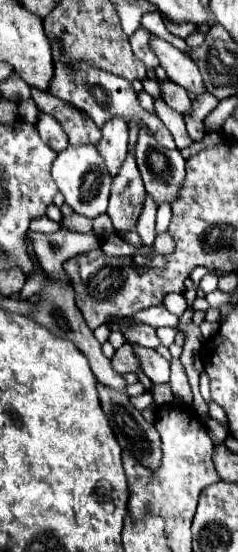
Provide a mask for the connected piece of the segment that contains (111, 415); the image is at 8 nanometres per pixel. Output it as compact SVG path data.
M99 385L99 399L101 399L101 407L103 407L103 411L105 411L105 415L107 415L109 423L111 423L111 429L113 429L119 445L125 451L129 451L141 465L145 465L151 471L157 471L157 467L161 463L161 439L157 435L155 425L143 419L141 411L137 411L131 405L131 401L129 401L129 397L125 393L111 391L109 387Z

